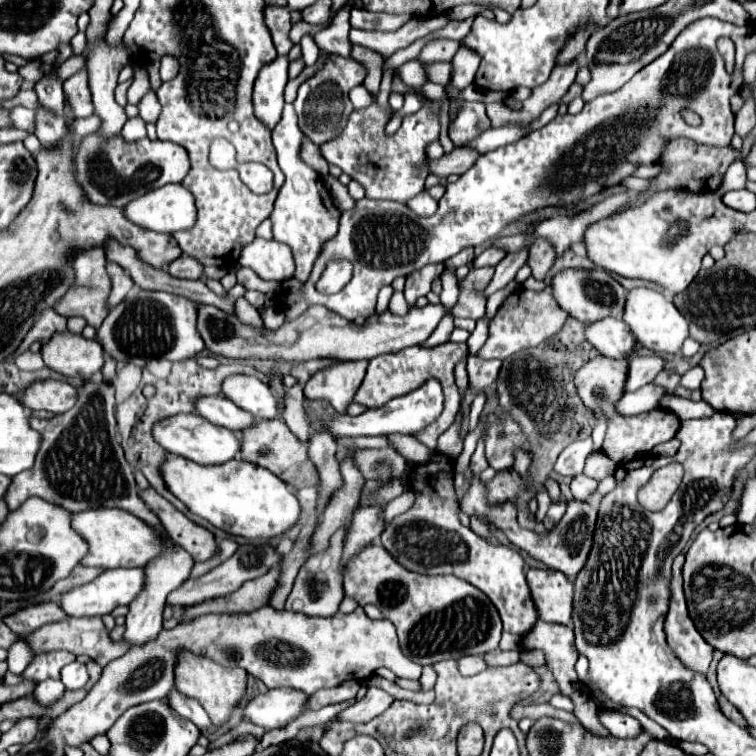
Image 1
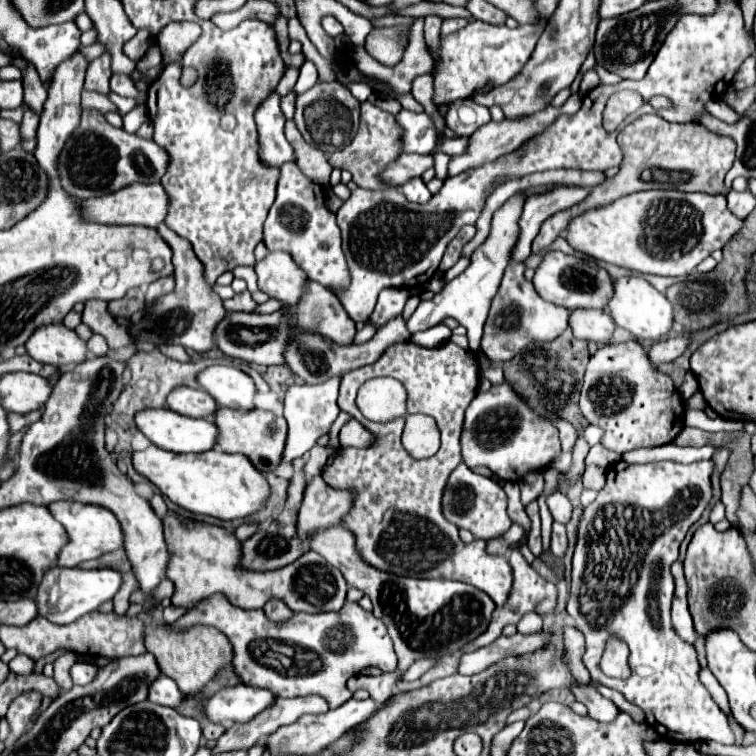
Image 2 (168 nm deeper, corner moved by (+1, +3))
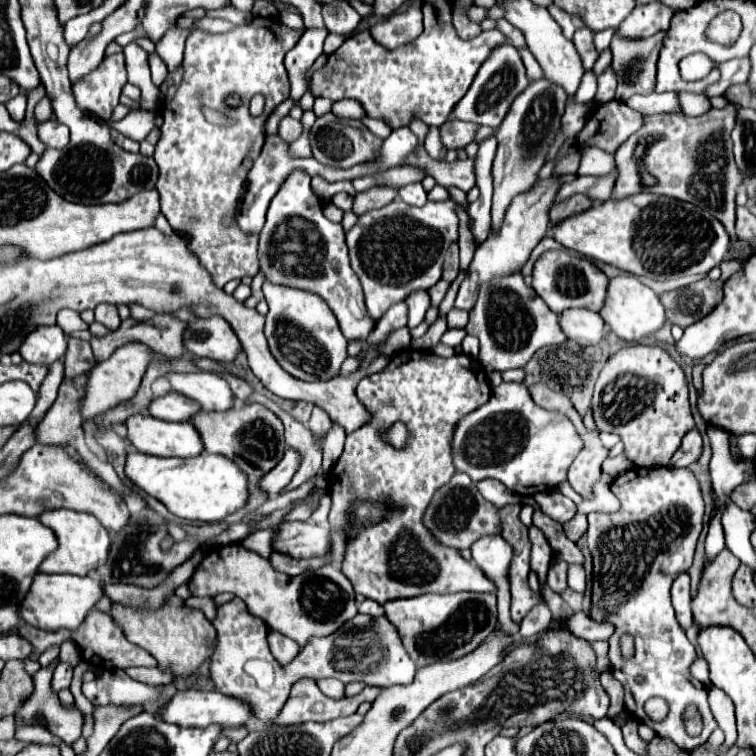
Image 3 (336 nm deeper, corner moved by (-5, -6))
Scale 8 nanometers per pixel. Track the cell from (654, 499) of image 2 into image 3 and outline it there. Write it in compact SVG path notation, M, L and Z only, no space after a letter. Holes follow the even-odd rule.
M634 467L620 475L610 489L618 497L620 509L616 513L588 515L586 537L594 557L590 617L594 621L610 621L616 625L616 633L610 637L610 657L612 673L626 689L626 709L638 721L654 729L658 737L666 737L680 749L692 751L710 737L718 723L712 717L706 687L690 675L688 667L696 659L696 651L676 621L670 603L670 587L674 577L688 571L694 559L704 517L700 487L688 469ZM624 633L634 637L636 651L630 659L616 663L614 647L618 647ZM650 697L662 697L670 703L670 713L664 721L656 723L644 713L644 703ZM690 703L698 705L704 719L704 729L698 737L690 737L682 723L682 713Z

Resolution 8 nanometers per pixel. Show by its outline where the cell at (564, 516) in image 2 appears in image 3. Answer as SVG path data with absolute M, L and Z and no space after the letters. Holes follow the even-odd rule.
M576 515L576 517L570 519L568 523L564 523L562 527L564 527L566 537L576 543L576 541L586 533L586 529L588 529L588 525L586 525L586 515Z

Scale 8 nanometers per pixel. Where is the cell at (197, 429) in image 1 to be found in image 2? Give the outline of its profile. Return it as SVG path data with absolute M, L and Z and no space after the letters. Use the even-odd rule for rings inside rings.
M168 408L142 410L136 414L134 420L136 420L138 430L146 438L150 438L158 448L166 448L170 452L208 452L216 446L216 440L218 440L218 426L212 420L188 418L188 416L182 416Z

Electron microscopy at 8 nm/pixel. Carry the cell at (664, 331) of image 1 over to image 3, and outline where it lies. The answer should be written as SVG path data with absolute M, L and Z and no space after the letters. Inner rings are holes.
M618 275L618 277L612 277L608 281L606 301L604 301L604 305L602 305L602 309L598 313L604 319L606 327L612 333L616 333L620 339L624 339L624 341L638 341L640 337L652 335L666 321L664 305L660 303L658 295L650 287L646 287L636 275Z

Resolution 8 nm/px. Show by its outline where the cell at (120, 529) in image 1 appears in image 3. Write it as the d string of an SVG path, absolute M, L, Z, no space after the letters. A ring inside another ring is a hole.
M52 509L42 513L38 519L42 525L50 527L58 539L58 549L52 551L40 565L42 573L72 573L84 577L88 575L88 571L102 567L104 561L108 559L110 535L100 525L100 521L96 521L96 517L72 509Z

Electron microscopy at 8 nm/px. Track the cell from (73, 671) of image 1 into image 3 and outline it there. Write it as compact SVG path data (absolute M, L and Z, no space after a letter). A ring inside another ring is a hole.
M124 669L104 671L100 679L82 683L82 693L92 705L148 705L160 697L162 689L130 679Z

